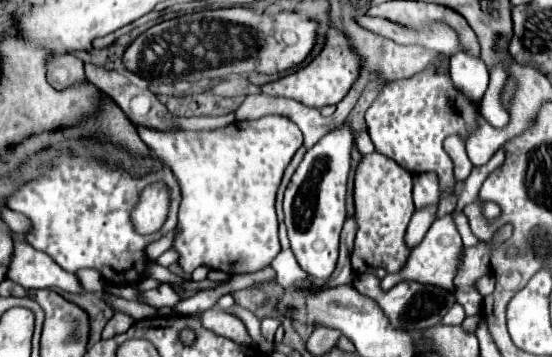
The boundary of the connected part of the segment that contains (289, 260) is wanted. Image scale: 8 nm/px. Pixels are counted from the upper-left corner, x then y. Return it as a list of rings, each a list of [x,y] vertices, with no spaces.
[[[280,223],[280,243],[282,243],[282,251],[274,257],[274,261],[270,263],[270,267],[276,271],[278,275],[278,285],[282,285],[284,289],[290,287],[294,281],[298,279],[306,279],[308,275],[300,269],[300,265],[296,263],[296,257],[292,253],[292,249],[286,249],[288,247],[288,237],[286,237],[286,227],[284,223]]]

